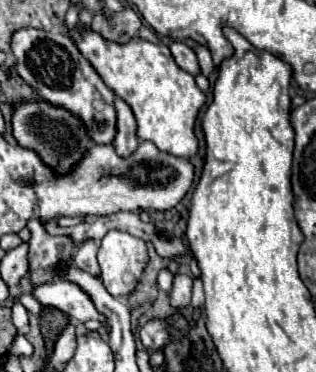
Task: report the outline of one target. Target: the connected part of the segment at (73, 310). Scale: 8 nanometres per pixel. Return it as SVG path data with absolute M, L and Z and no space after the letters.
M58 279L54 283L46 283L40 285L32 291L32 295L46 307L54 307L70 317L74 317L76 321L84 323L88 319L96 319L100 323L106 323L104 315L96 311L90 295L86 291L82 291L76 283L68 281L68 279Z

